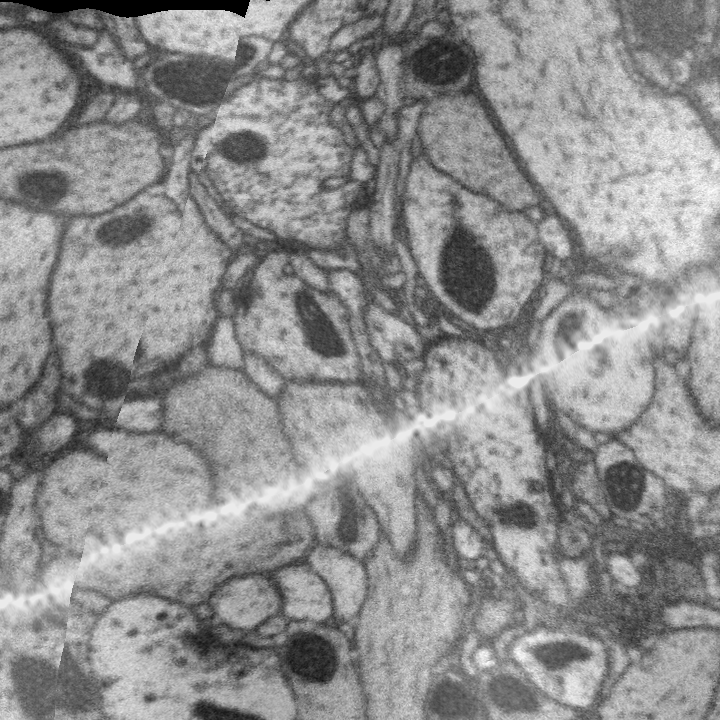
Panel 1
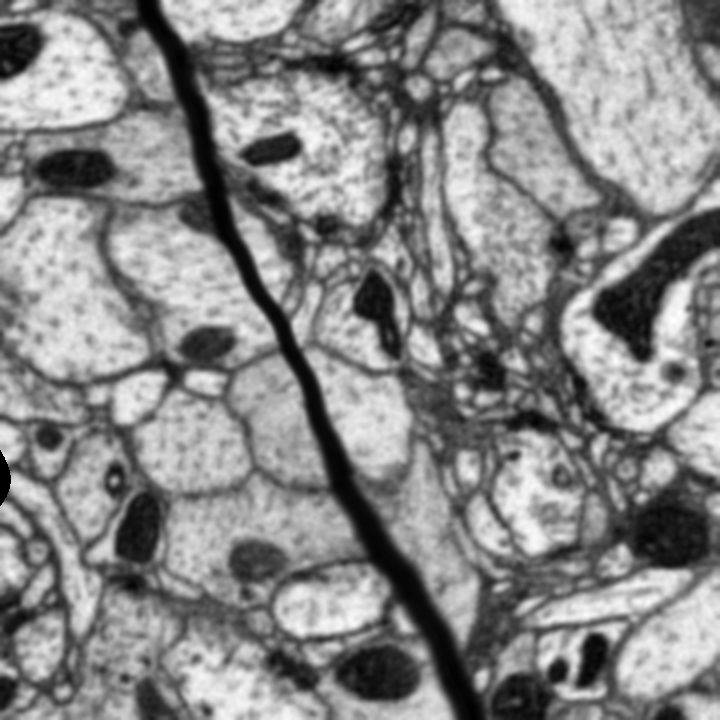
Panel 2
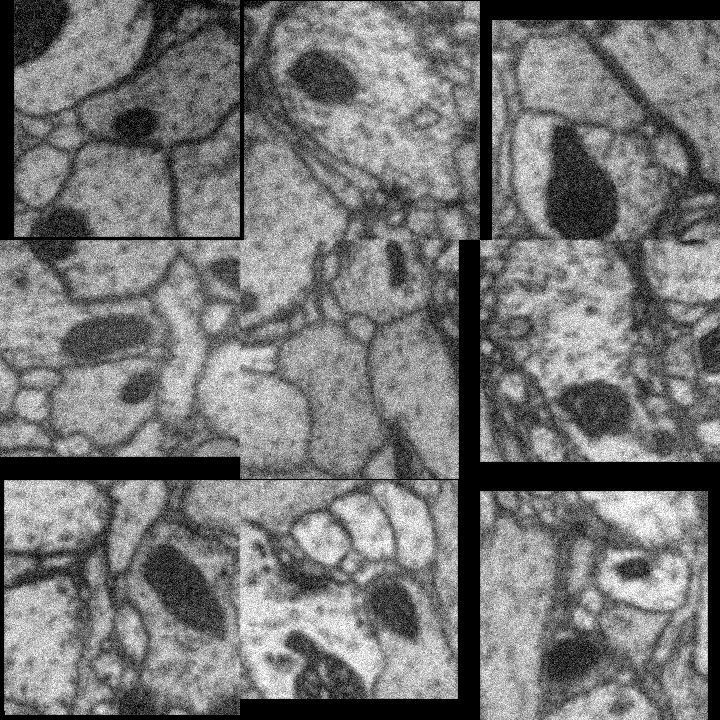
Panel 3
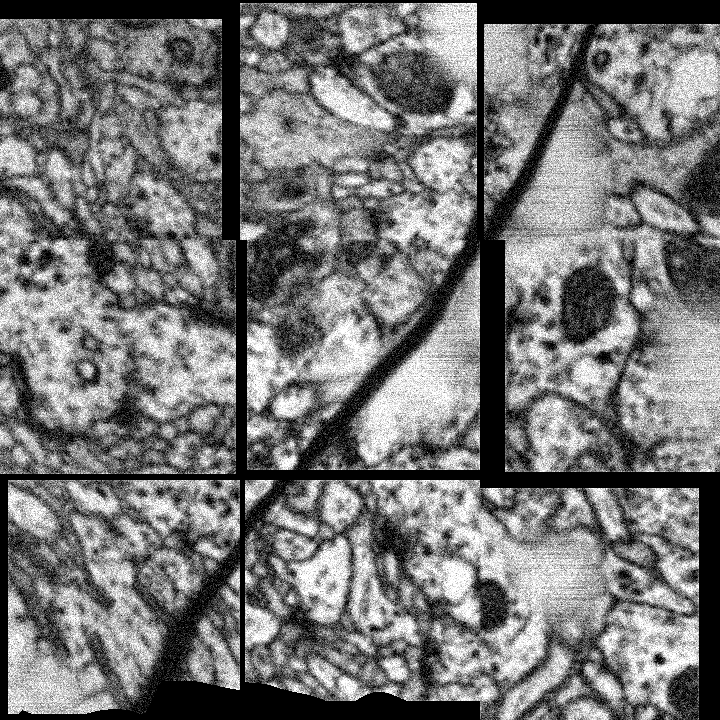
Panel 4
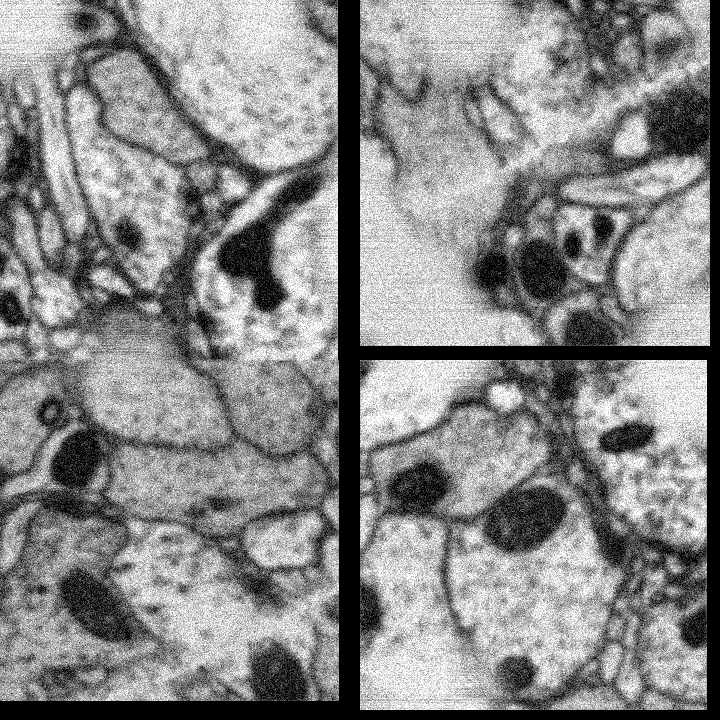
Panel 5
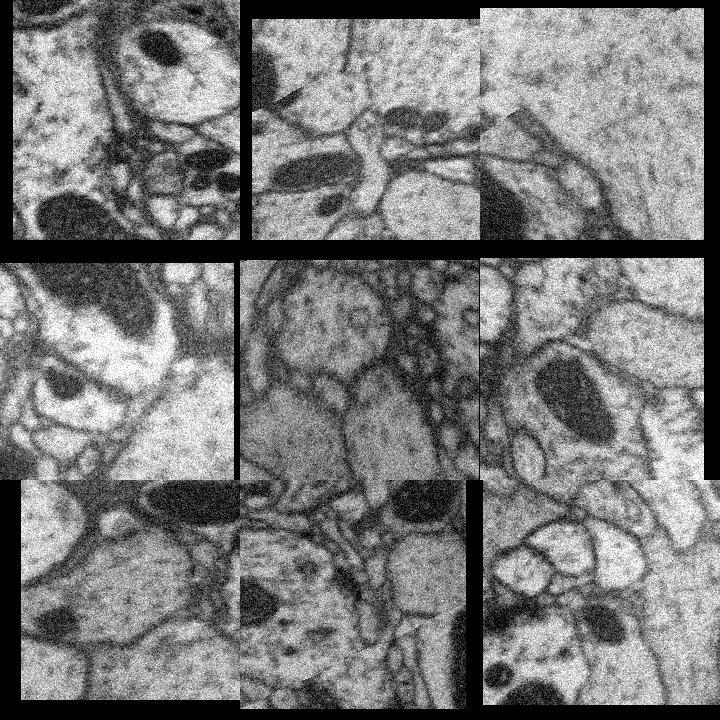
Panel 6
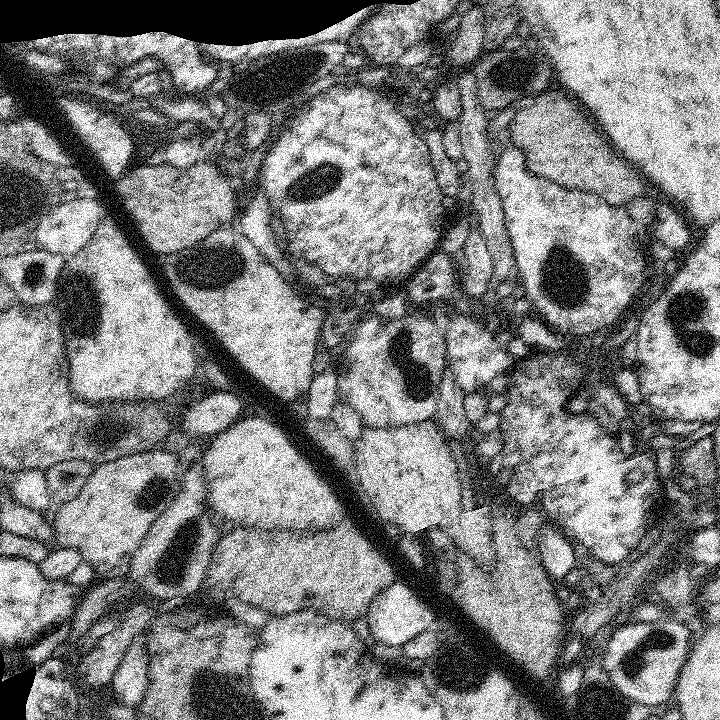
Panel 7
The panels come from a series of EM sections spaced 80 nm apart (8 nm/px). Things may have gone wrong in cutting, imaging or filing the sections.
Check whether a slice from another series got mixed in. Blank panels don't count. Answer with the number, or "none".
4

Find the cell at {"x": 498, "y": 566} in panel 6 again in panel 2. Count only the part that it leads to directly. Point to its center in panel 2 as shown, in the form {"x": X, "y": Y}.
{"x": 333, "y": 602}

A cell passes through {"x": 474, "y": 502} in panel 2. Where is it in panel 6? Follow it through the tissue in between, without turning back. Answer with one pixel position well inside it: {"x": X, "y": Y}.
{"x": 1, "y": 287}

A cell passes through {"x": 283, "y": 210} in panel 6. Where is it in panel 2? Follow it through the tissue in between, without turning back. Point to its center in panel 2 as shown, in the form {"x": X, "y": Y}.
{"x": 100, "y": 474}

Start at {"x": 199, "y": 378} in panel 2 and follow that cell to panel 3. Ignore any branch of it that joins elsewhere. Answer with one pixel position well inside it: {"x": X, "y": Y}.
{"x": 263, "y": 358}

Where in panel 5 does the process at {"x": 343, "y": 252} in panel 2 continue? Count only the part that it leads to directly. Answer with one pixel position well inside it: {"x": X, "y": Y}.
{"x": 640, "y": 590}

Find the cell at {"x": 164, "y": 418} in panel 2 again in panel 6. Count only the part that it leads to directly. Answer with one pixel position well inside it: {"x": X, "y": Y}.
{"x": 686, "y": 266}

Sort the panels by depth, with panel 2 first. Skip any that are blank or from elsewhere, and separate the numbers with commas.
2, 5, 7, 1, 3, 6

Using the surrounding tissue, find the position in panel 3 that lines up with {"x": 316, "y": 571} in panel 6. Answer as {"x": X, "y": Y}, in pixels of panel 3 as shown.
{"x": 406, "y": 52}

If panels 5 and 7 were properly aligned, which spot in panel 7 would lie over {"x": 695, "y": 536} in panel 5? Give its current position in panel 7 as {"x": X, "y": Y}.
{"x": 393, "y": 252}

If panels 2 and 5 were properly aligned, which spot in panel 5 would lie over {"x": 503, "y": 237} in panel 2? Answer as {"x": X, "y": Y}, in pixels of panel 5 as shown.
{"x": 139, "y": 198}

